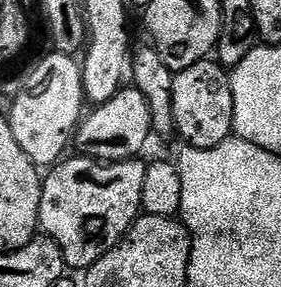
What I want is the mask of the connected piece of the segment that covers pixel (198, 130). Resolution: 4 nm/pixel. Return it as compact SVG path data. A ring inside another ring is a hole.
M208 59L193 63L193 67L185 67L175 73L173 79L173 119L175 133L184 142L184 146L193 149L212 149L217 143L228 140L232 136L233 123L233 91L228 70L220 65L218 60Z

